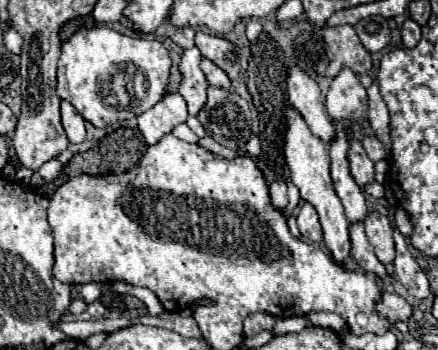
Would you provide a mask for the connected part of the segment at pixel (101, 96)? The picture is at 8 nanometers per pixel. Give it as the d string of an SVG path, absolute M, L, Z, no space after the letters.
M79 28L71 38L61 42L61 56L57 66L57 96L69 100L75 110L91 122L95 128L139 116L153 104L157 104L165 92L165 84L171 70L169 52L161 42L151 42L135 36L123 36L111 28Z

